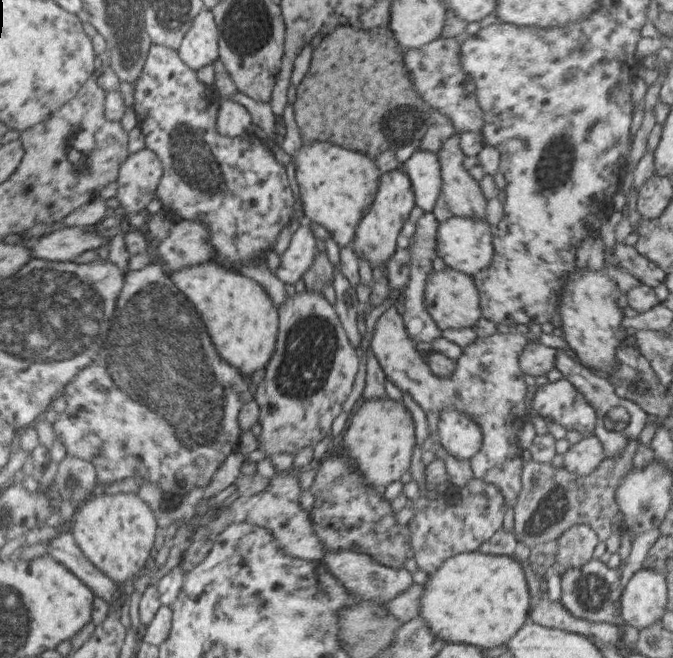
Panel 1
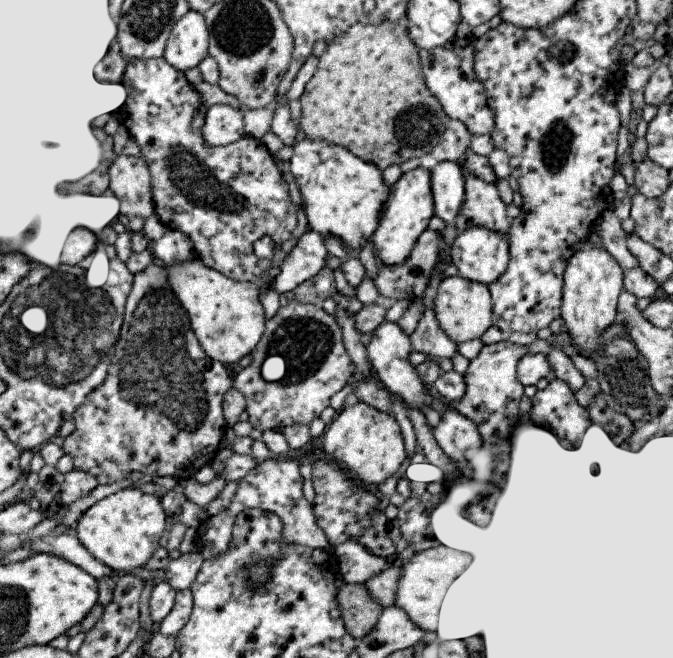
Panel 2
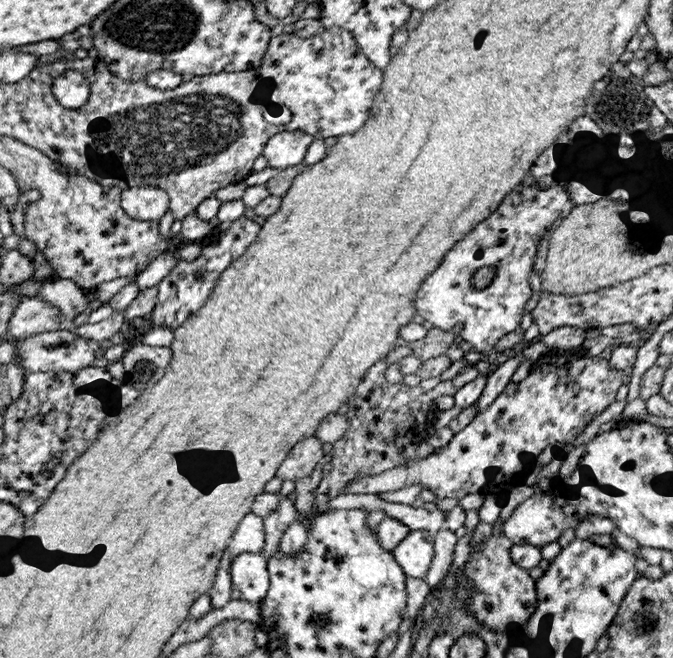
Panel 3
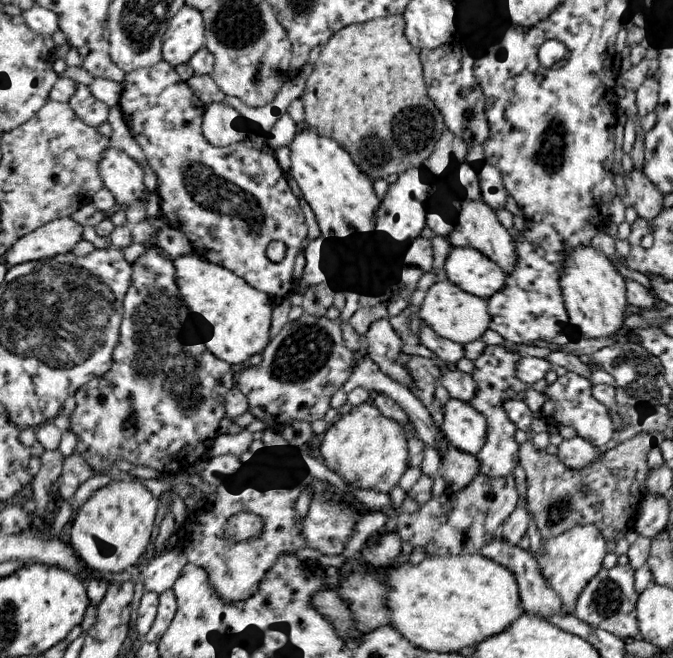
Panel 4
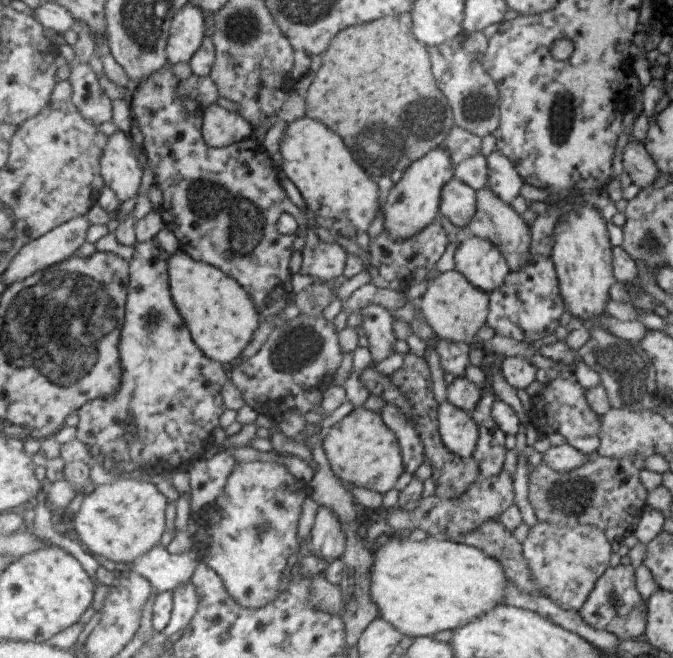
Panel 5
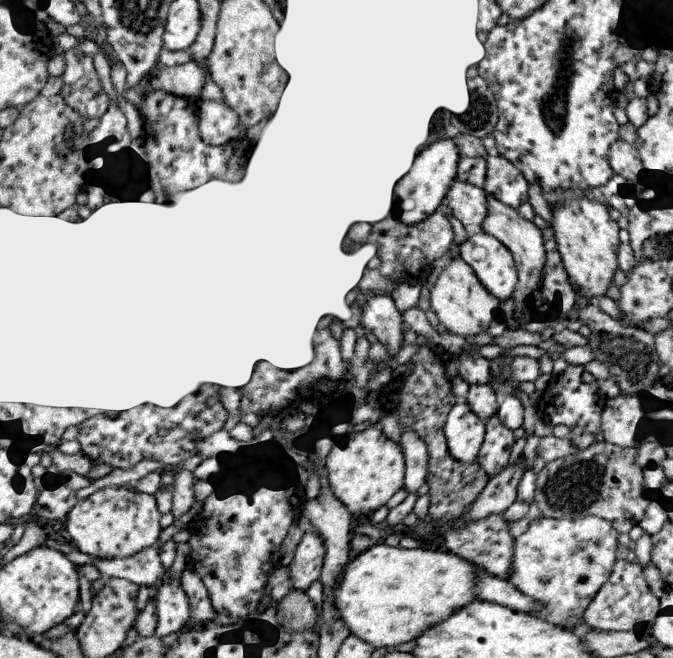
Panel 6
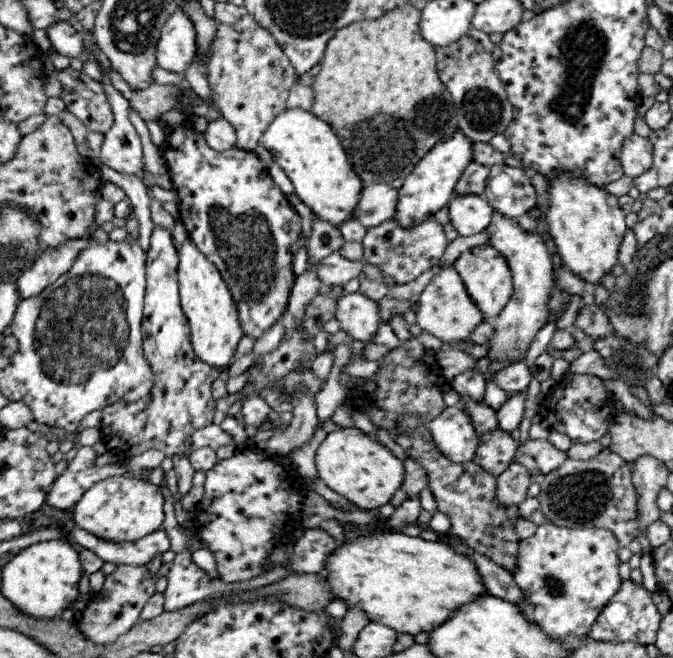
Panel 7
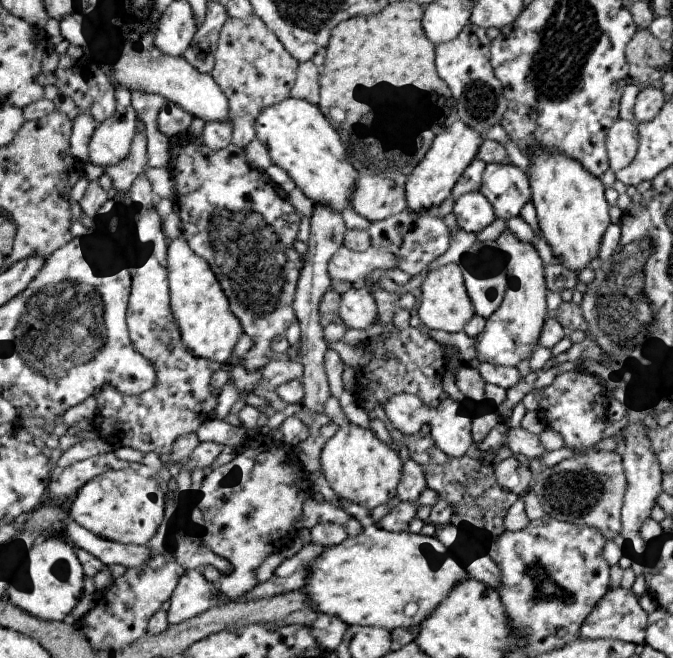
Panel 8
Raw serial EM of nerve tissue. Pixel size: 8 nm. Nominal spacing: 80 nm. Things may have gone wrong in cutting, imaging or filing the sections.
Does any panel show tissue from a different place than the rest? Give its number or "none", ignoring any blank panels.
3

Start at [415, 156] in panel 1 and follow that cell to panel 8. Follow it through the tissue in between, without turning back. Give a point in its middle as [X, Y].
[474, 212]

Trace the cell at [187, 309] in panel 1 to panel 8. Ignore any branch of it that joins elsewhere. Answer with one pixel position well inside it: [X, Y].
[184, 400]

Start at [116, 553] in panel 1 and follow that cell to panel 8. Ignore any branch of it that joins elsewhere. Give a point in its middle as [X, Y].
[121, 506]

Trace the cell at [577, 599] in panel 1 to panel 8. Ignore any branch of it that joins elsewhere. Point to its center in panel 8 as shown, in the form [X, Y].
[617, 617]

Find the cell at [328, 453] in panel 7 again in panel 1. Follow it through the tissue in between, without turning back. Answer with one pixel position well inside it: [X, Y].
[382, 439]

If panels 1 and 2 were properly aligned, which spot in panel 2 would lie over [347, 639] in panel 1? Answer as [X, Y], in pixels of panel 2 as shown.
[350, 621]

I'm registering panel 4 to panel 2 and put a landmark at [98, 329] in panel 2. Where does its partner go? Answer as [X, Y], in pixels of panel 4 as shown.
[95, 317]

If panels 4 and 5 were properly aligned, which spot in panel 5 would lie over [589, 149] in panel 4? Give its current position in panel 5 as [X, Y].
[595, 134]

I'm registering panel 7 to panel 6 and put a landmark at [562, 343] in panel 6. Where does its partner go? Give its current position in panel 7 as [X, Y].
[561, 350]

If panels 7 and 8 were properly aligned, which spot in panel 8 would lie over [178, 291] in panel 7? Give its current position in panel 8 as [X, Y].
[167, 291]

